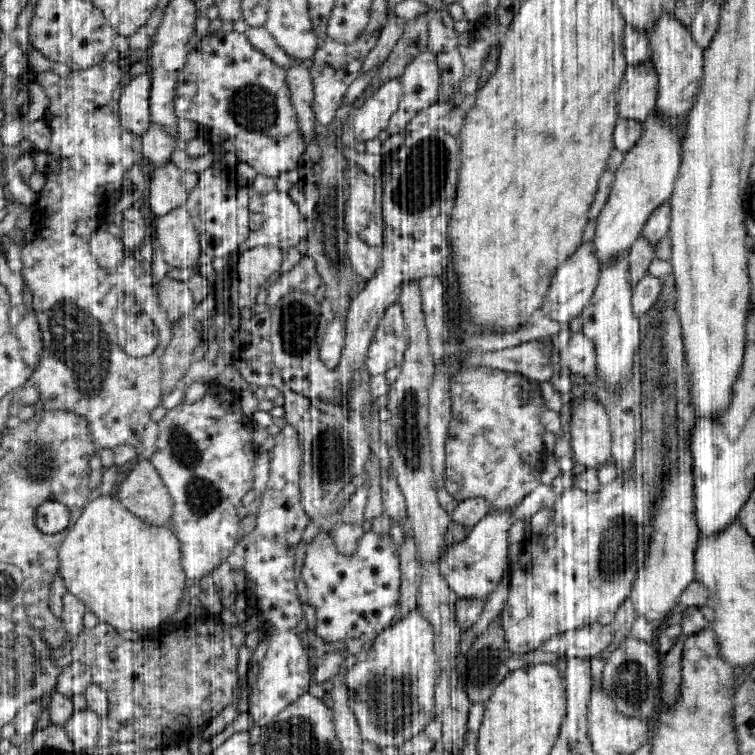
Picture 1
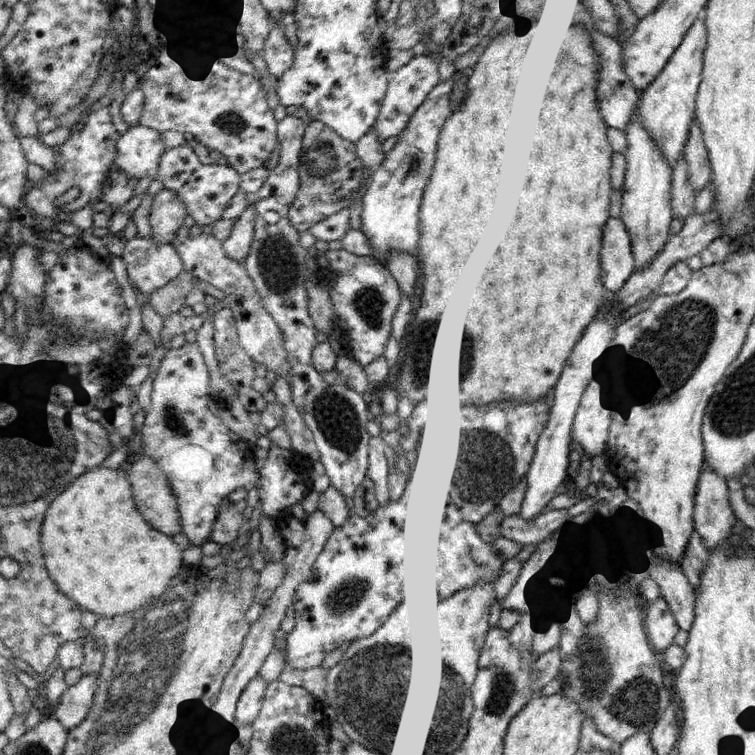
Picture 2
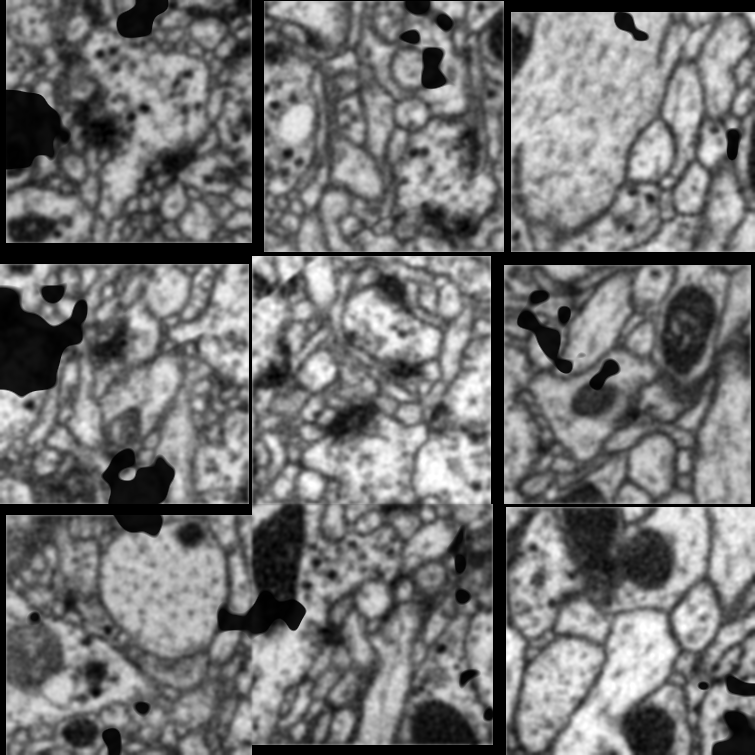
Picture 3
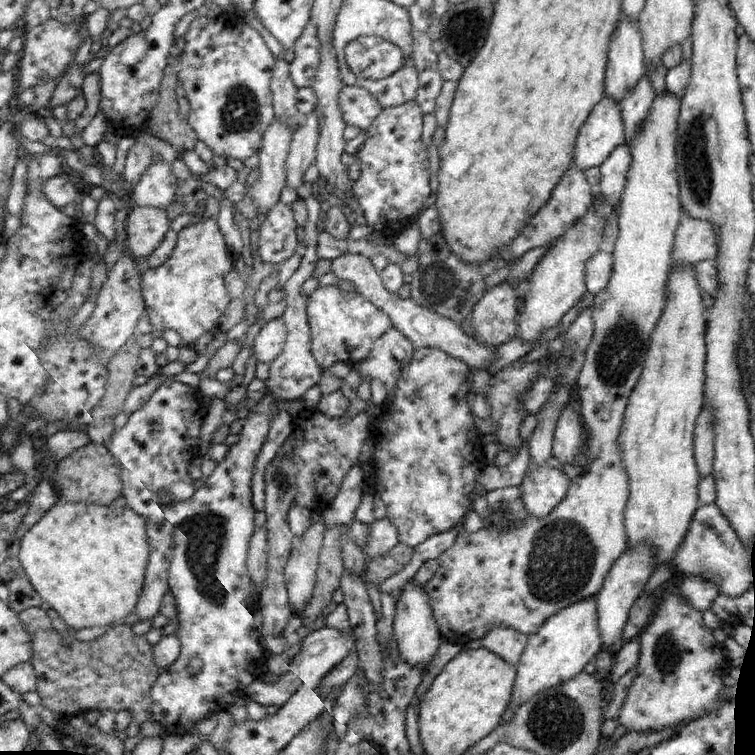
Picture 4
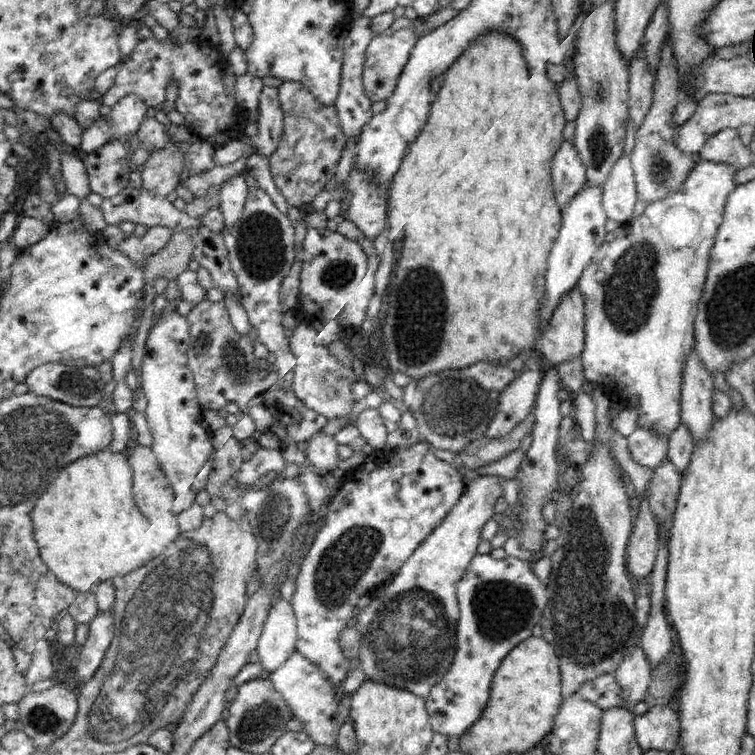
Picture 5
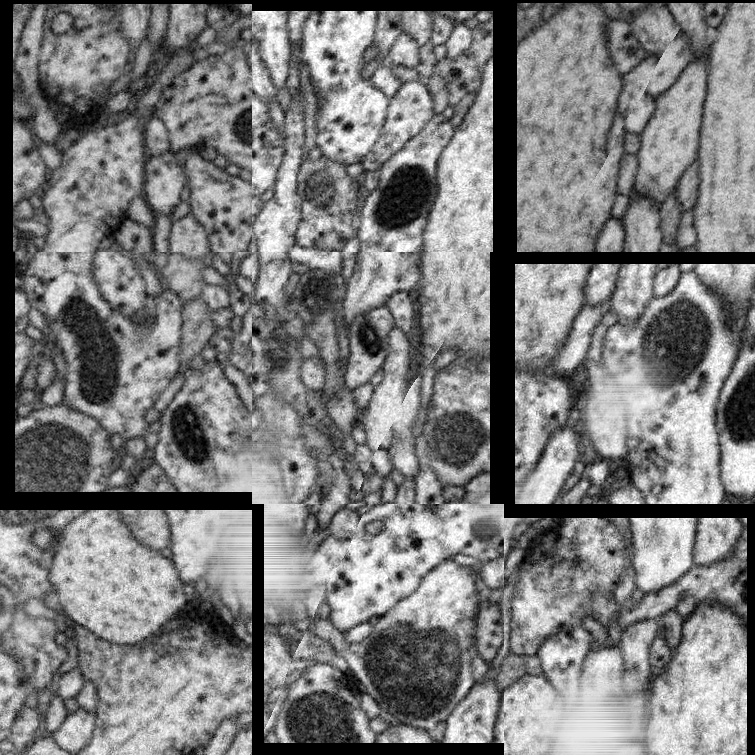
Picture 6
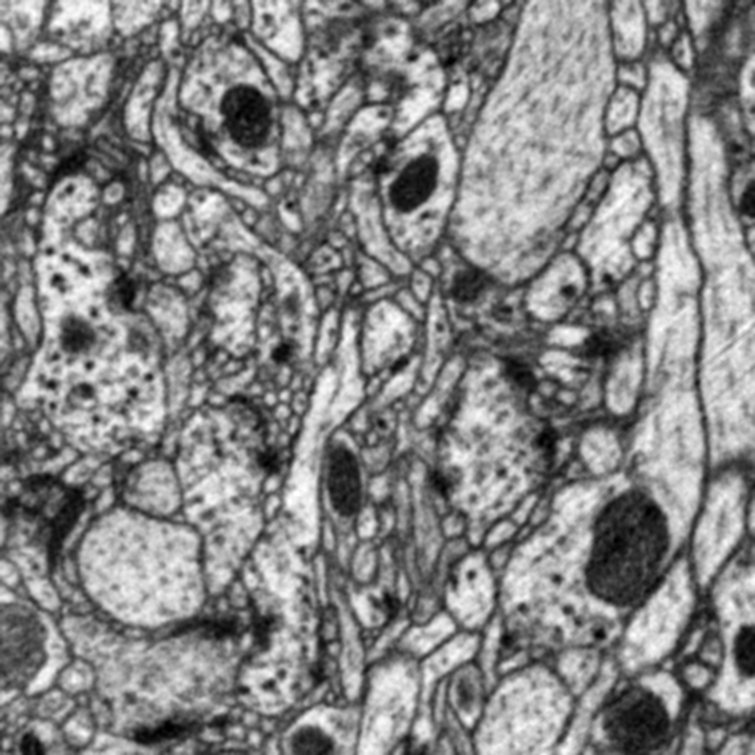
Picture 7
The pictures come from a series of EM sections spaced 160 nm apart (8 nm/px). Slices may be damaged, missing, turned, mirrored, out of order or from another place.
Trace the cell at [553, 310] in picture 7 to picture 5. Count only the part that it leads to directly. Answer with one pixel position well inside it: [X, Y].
[570, 173]

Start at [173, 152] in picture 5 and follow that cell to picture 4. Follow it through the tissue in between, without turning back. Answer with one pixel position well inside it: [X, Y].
[146, 229]

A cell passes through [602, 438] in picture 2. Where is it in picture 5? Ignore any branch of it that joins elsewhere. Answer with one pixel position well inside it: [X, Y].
[566, 338]

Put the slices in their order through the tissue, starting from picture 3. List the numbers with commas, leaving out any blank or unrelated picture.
3, 4, 7, 1, 6, 2, 5

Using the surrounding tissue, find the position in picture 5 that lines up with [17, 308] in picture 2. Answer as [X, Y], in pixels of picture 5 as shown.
[6, 293]

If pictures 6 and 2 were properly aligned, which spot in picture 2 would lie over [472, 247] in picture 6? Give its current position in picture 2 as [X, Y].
[479, 221]

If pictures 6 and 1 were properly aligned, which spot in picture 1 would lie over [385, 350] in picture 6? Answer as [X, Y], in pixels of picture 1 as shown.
[406, 336]

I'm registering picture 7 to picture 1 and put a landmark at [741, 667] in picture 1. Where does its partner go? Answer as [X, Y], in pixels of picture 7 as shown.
[753, 688]

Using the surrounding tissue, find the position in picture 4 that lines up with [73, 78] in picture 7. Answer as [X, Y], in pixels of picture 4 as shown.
[46, 49]

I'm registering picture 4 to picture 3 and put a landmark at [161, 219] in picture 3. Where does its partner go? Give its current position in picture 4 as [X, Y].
[124, 194]

